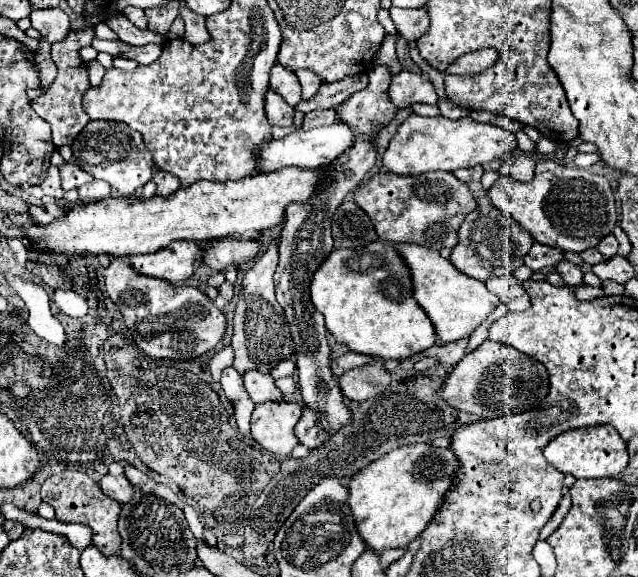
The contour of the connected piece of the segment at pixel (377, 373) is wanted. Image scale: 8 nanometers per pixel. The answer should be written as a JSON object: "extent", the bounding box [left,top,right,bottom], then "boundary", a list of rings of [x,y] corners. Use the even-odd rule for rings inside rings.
{"extent":[339,359,391,401],"boundary":[[[375,359],[363,367],[351,369],[339,377],[339,385],[345,397],[353,401],[367,401],[383,393],[391,383],[389,371],[383,367],[381,359]]]}

